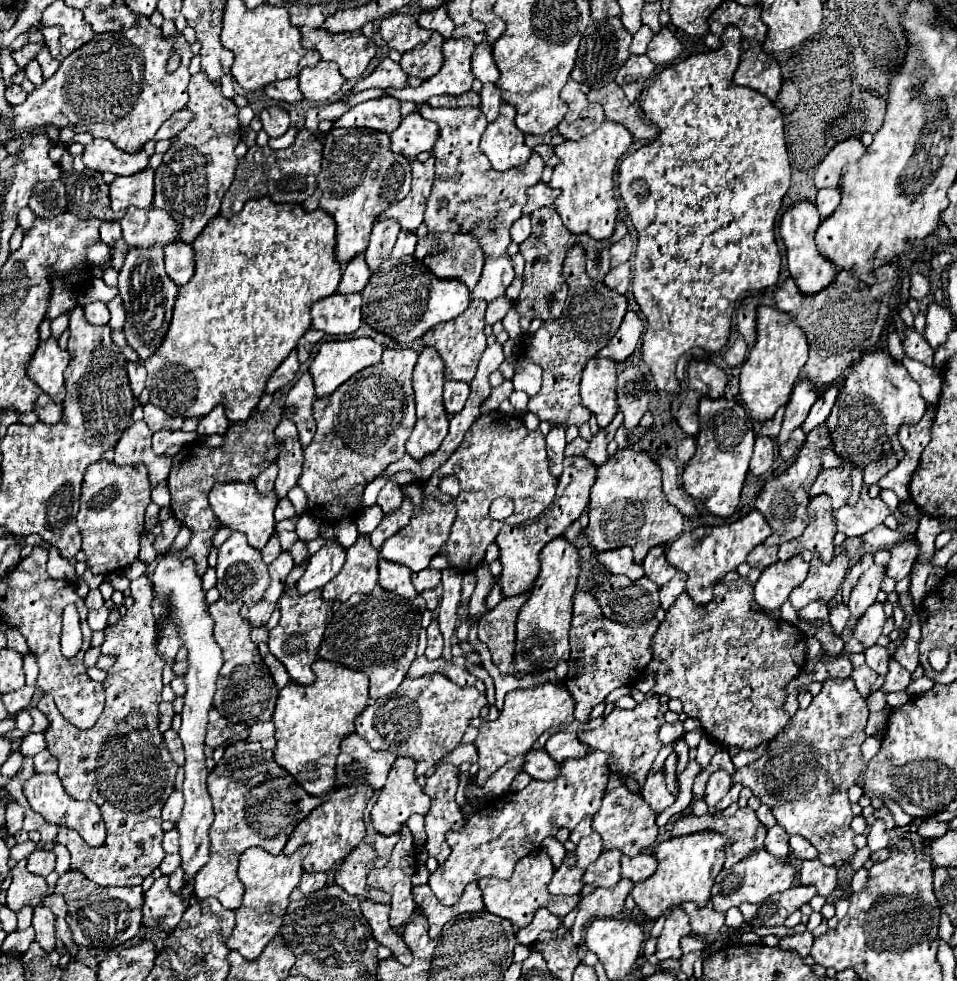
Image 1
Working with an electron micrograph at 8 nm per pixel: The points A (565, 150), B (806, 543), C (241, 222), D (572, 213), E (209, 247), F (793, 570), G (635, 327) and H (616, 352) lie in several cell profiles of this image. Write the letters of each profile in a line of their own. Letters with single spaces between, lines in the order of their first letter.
A D
B
C E
F
G H

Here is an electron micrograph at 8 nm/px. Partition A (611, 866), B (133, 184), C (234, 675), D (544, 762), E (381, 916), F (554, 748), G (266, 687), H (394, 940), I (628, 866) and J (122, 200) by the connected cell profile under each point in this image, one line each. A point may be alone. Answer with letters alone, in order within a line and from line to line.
A
B J
C G
D
E H
F
I

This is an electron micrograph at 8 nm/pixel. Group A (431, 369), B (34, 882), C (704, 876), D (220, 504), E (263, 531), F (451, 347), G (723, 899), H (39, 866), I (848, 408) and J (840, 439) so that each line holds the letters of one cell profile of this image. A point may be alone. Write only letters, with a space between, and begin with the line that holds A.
A
B
C
D E
F
G
H
I J

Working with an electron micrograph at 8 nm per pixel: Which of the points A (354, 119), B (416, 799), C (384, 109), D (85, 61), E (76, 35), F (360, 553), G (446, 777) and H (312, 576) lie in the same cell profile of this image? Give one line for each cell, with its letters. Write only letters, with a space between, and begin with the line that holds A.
A C
B
D
E
F
G
H

